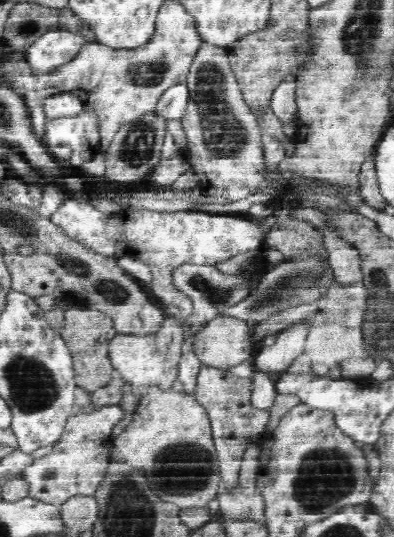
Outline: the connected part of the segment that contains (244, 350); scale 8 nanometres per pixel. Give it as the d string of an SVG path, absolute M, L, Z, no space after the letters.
M225 315L216 317L196 337L195 353L205 366L228 369L254 357L251 343L251 324Z

